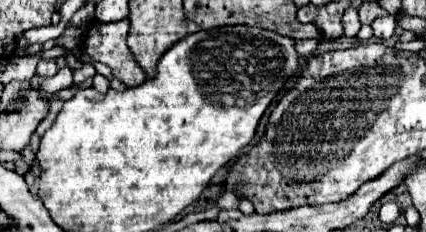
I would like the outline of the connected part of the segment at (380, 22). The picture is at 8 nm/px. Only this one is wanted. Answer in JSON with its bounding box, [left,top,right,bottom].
[372,16,396,40]

